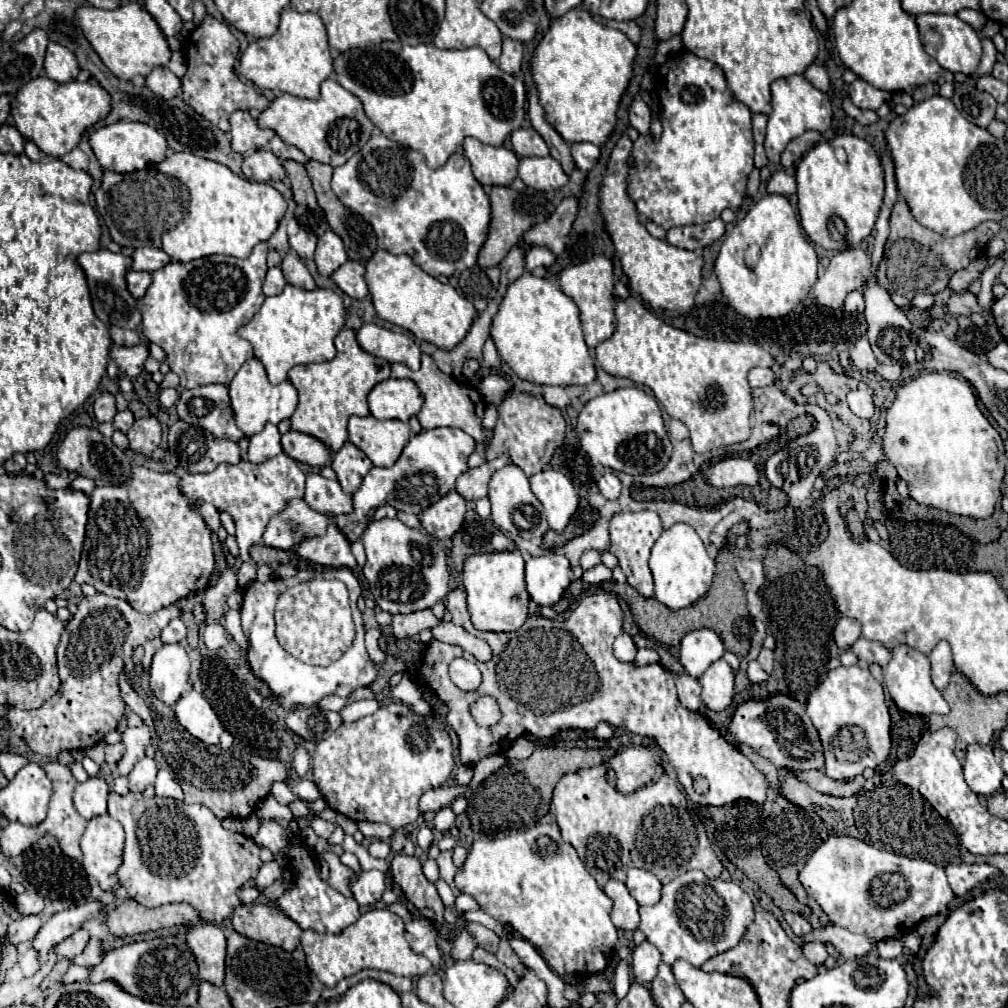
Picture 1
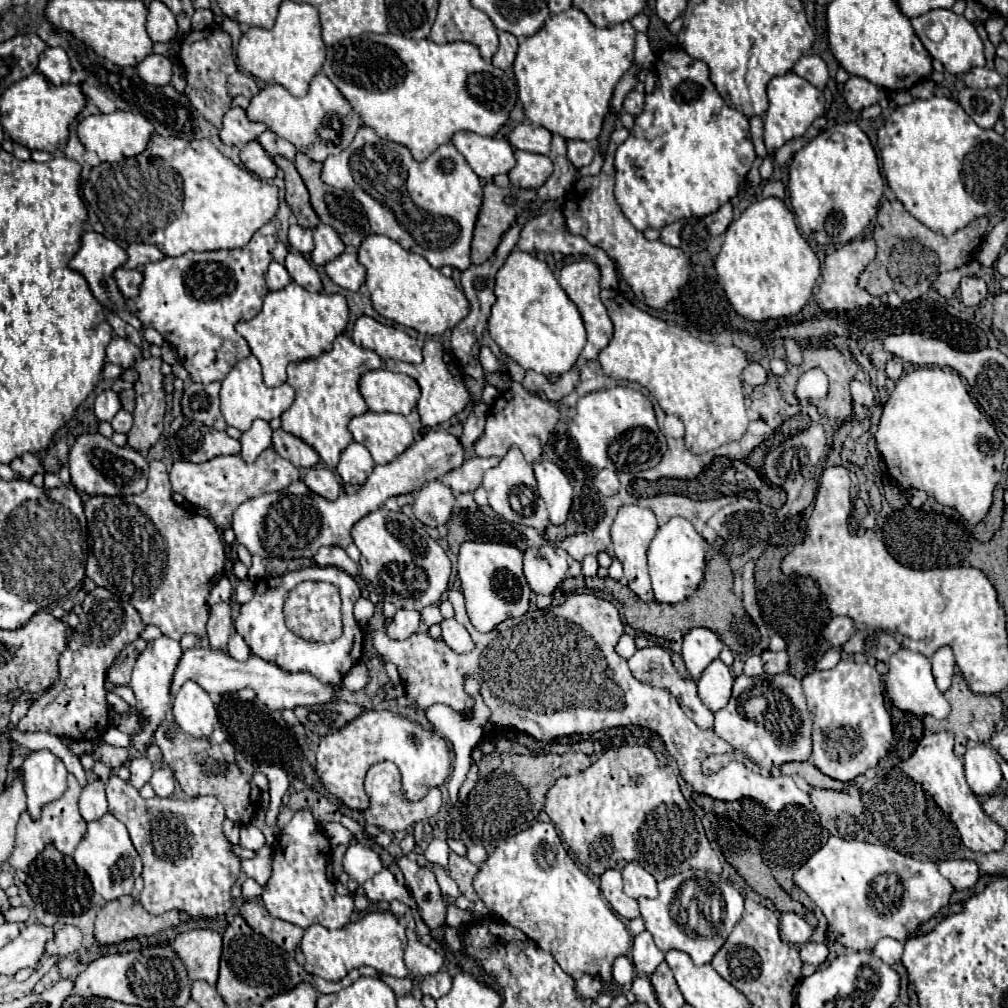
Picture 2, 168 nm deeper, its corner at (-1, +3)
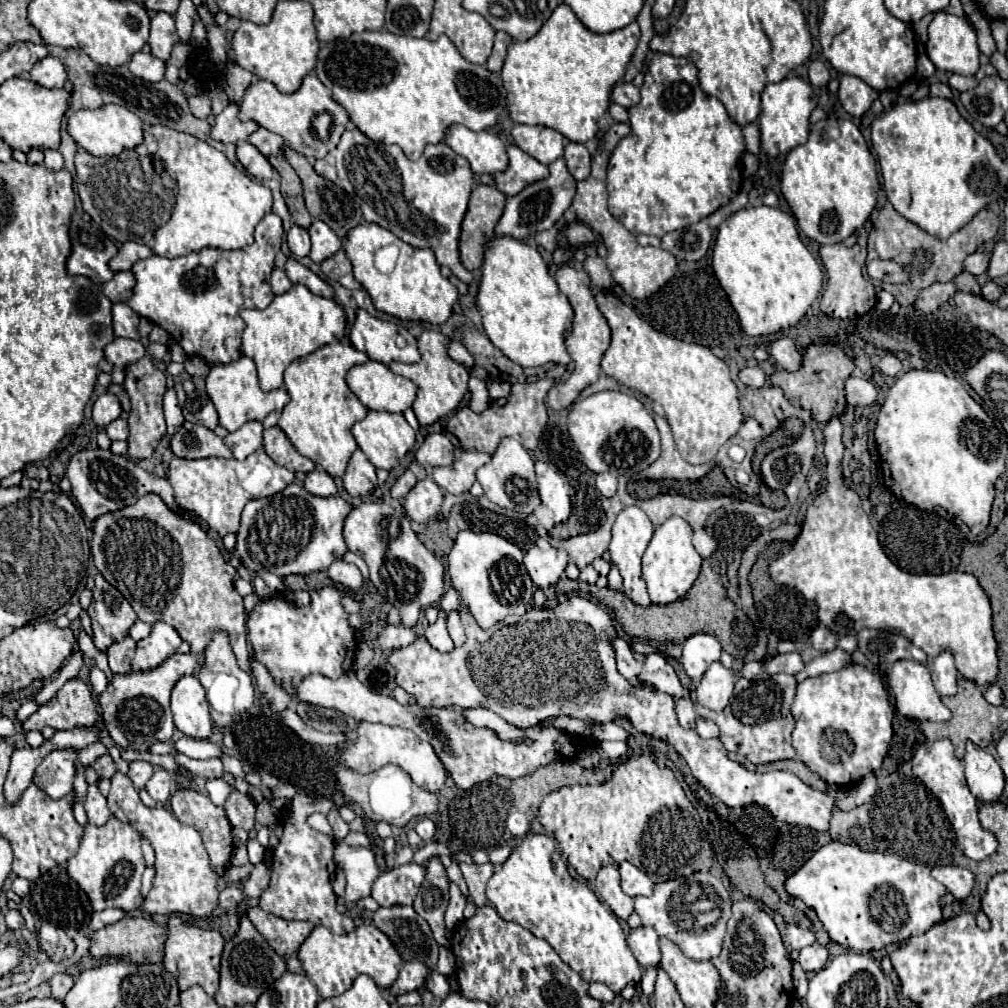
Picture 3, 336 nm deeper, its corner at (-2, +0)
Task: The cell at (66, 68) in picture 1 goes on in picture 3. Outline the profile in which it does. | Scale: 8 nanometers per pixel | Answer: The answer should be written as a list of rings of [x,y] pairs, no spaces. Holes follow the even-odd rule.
[[[48,55],[32,67],[30,79],[48,89],[62,89],[66,83],[66,69],[60,59]]]

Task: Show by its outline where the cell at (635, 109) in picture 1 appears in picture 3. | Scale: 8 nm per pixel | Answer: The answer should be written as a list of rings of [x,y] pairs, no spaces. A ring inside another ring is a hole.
[[[622,81],[622,83],[616,83],[616,85],[612,87],[610,97],[612,97],[614,103],[630,109],[630,107],[638,105],[638,101],[640,101],[640,91],[638,91],[638,87],[634,87],[632,83],[624,83],[624,81]]]

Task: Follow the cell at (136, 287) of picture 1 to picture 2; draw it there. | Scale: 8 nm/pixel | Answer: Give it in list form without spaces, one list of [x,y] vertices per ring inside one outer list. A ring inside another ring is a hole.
[[[119,268],[119,270],[115,270],[113,276],[115,276],[117,286],[119,286],[119,290],[123,292],[125,298],[133,298],[133,296],[137,296],[139,286],[141,286],[141,282],[143,282],[143,274],[141,274],[141,270]]]

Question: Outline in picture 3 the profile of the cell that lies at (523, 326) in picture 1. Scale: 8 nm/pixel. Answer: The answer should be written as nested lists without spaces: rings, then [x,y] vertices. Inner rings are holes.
[[[510,235],[486,241],[476,305],[492,345],[520,367],[540,367],[550,361],[560,365],[570,363],[564,339],[574,311],[558,291],[554,277],[548,275],[548,267],[536,247]]]

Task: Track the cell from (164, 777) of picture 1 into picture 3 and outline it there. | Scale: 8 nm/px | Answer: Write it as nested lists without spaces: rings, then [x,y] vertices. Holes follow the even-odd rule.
[[[156,767],[154,775],[150,777],[150,781],[146,783],[146,791],[150,793],[150,797],[158,803],[166,803],[170,799],[170,793],[172,793],[172,775],[162,769],[162,767]]]

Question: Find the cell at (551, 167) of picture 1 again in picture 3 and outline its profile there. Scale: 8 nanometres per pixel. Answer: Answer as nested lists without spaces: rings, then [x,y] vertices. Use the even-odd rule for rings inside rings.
[[[510,145],[506,149],[510,165],[506,167],[506,171],[498,171],[494,173],[494,187],[498,191],[502,191],[504,195],[516,195],[520,193],[526,185],[544,179],[548,175],[548,167],[540,161],[536,161],[534,157],[530,157],[528,153],[524,153],[518,145]]]

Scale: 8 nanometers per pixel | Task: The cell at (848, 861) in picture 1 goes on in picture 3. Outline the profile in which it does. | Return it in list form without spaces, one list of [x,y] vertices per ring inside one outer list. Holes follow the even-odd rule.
[[[832,841],[820,847],[790,879],[786,879],[786,891],[792,897],[802,899],[812,907],[822,921],[826,933],[834,943],[842,947],[852,947],[856,951],[876,951],[890,943],[904,941],[912,935],[922,935],[934,923],[942,921],[940,897],[946,893],[946,887],[938,883],[926,865],[906,861],[898,855],[886,855],[878,851],[862,851],[854,845]]]

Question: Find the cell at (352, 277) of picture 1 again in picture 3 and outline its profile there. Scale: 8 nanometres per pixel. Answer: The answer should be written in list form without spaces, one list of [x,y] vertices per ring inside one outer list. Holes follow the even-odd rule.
[[[340,249],[338,253],[334,253],[330,259],[324,259],[322,261],[322,271],[324,271],[324,275],[328,277],[328,279],[334,279],[334,281],[338,281],[342,287],[346,287],[346,289],[360,289],[362,285],[354,279],[354,275],[352,275],[352,265],[350,265],[350,261],[348,261],[348,257],[346,257],[346,253]]]

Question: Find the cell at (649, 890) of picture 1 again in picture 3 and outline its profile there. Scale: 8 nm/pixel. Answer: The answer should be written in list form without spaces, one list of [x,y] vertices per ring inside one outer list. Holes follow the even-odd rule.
[[[628,861],[620,863],[620,885],[622,885],[622,891],[630,897],[652,895],[652,887],[654,887],[648,875],[644,875],[638,867],[634,867]]]

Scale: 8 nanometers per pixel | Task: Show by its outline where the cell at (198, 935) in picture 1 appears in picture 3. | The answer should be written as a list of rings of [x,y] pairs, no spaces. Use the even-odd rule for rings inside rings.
[[[170,915],[166,929],[168,929],[168,937],[164,943],[164,967],[176,977],[178,989],[184,991],[192,985],[202,985],[202,989],[208,995],[214,995],[220,979],[220,957],[226,943],[220,931],[186,925],[178,915]]]

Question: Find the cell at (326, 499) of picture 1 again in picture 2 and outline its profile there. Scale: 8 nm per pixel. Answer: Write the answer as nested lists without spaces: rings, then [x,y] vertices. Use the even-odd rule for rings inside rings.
[[[325,466],[309,468],[307,474],[303,476],[303,482],[307,484],[307,488],[311,492],[323,496],[325,500],[335,500],[341,494],[341,484],[339,484],[335,472]]]

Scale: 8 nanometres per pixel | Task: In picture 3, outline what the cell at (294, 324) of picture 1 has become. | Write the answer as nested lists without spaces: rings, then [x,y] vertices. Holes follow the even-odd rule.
[[[294,285],[288,293],[276,295],[274,301],[266,309],[242,309],[242,319],[246,323],[244,333],[242,333],[242,353],[250,359],[254,359],[258,367],[258,379],[260,379],[260,389],[262,391],[272,391],[284,385],[284,369],[296,361],[298,357],[304,357],[328,343],[338,343],[344,333],[346,333],[346,315],[344,309],[334,301],[334,299],[324,299],[314,293],[310,293],[308,287],[304,285]]]

